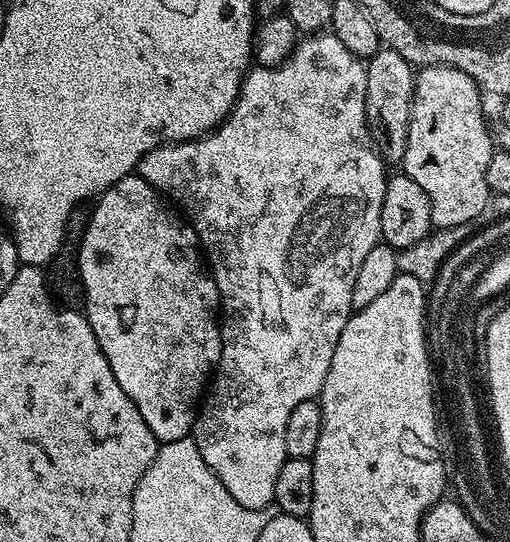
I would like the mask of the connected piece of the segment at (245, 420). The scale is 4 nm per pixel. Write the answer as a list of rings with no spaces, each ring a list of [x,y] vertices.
[[[331,31],[304,36],[285,64],[272,69],[255,67],[248,72],[243,78],[243,86],[239,88],[239,97],[235,100],[231,113],[214,131],[196,137],[193,141],[158,145],[139,160],[137,176],[159,190],[168,202],[178,206],[182,216],[195,228],[209,272],[217,283],[223,346],[209,392],[195,419],[193,439],[201,451],[201,459],[205,459],[217,479],[221,479],[225,491],[229,491],[229,495],[233,495],[233,499],[237,499],[241,507],[266,509],[274,502],[277,471],[281,471],[288,459],[285,451],[285,422],[289,420],[289,414],[293,412],[293,407],[297,407],[297,403],[316,400],[323,389],[325,375],[329,375],[329,363],[333,363],[333,351],[337,351],[337,339],[341,339],[341,331],[345,331],[345,323],[353,312],[353,289],[357,273],[369,251],[381,241],[381,203],[385,203],[389,173],[388,170],[383,170],[385,162],[375,148],[371,126],[367,124],[366,74],[366,64],[349,51]]]

